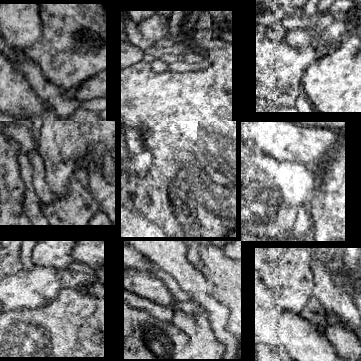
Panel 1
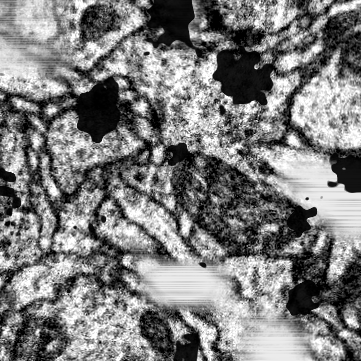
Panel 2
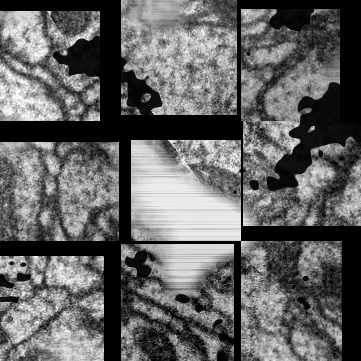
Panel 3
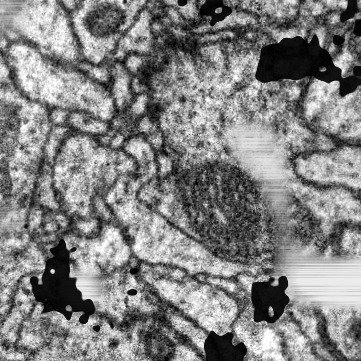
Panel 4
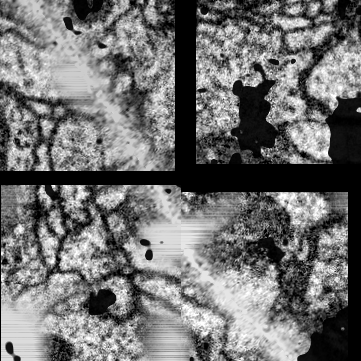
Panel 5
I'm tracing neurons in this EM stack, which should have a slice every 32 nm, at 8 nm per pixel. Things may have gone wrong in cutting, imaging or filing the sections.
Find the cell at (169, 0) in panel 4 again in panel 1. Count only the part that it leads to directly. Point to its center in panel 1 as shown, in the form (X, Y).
(154, 28)

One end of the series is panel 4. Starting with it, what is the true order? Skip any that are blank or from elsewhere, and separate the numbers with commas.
4, 5, 3, 2, 1

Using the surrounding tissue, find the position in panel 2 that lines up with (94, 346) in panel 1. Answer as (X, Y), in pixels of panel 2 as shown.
(117, 339)

